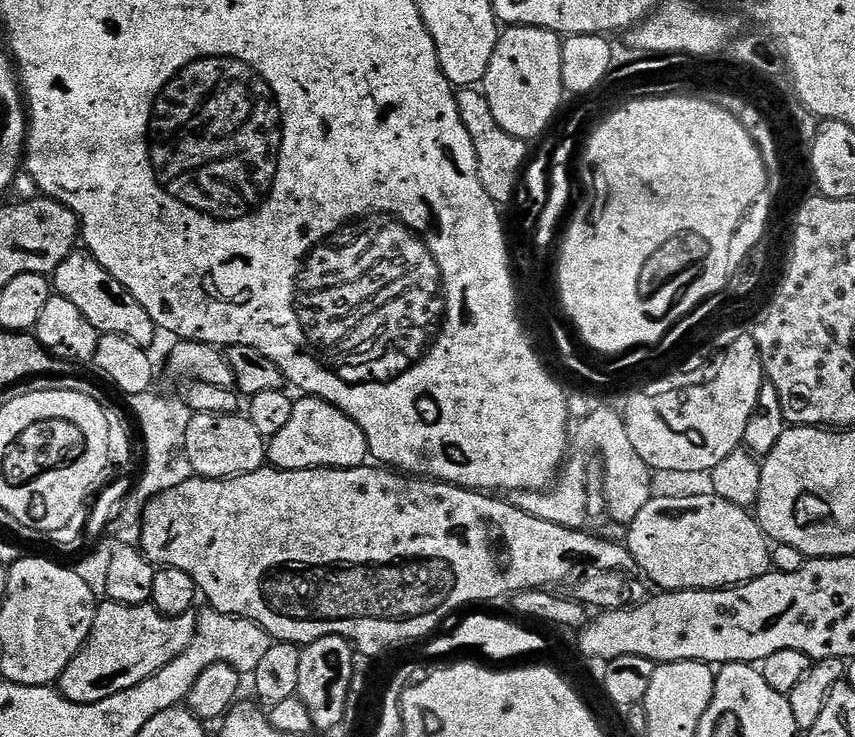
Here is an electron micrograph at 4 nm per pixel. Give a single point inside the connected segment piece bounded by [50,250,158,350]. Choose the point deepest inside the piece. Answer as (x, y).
(109, 307)

